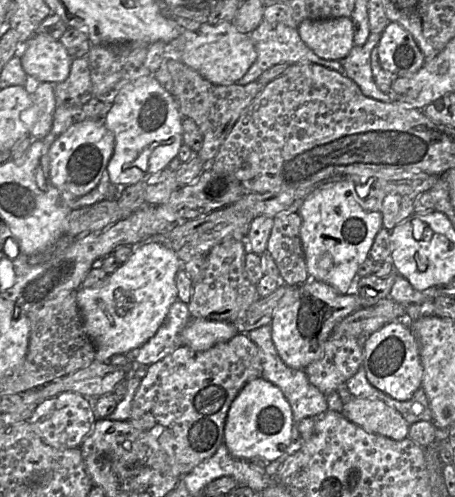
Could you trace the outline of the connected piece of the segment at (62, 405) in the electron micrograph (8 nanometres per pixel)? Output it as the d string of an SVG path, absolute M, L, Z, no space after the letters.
M62 392L41 402L28 421L45 444L56 449L77 448L96 422L94 399L75 392Z

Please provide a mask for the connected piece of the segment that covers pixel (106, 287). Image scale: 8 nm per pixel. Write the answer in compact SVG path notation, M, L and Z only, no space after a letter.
M151 241L128 246L133 247L132 254L102 284L93 288L81 286L77 290L77 305L86 333L95 344L97 362L109 362L117 354L132 355L157 332L171 305L178 300L175 277L182 268L182 263L175 253L166 246Z

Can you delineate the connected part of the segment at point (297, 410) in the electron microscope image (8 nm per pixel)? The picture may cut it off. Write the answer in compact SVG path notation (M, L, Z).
M270 324L263 325L247 334L259 349L262 377L282 391L291 406L295 423L307 417L316 417L328 410L326 396L309 382L304 370L293 369L280 358L272 340Z

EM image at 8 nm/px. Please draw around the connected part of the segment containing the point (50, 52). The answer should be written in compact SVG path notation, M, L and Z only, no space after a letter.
M37 33L15 55L20 56L27 75L35 77L40 83L50 82L55 85L67 79L73 59L59 40Z

